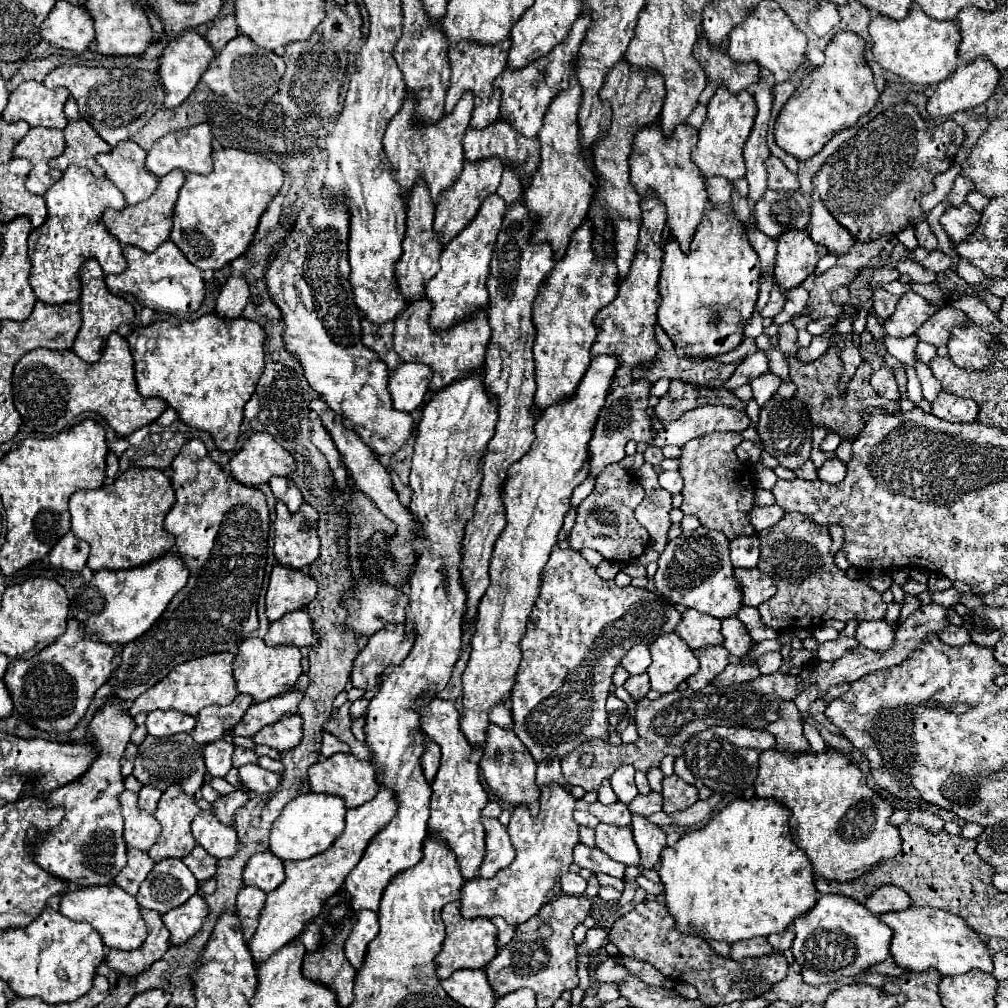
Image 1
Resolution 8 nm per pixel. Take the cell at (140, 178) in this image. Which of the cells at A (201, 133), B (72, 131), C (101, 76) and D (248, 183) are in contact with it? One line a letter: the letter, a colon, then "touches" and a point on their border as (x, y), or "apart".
A: touches (148, 170)
B: touches (98, 163)
C: touches (121, 141)
D: apart

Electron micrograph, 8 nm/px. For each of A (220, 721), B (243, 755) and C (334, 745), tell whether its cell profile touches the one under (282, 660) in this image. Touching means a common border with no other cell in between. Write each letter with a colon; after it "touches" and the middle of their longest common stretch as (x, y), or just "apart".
A: touches (248, 694)
B: apart
C: apart

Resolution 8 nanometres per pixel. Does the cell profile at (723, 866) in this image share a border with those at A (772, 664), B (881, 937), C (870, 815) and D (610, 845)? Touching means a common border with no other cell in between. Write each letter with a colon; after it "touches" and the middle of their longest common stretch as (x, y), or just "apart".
A: apart
B: touches (806, 912)
C: touches (790, 830)
D: apart

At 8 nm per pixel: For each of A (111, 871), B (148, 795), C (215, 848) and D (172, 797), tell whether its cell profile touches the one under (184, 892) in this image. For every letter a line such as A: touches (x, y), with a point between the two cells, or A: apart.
A: apart
B: apart
C: apart
D: touches (168, 857)

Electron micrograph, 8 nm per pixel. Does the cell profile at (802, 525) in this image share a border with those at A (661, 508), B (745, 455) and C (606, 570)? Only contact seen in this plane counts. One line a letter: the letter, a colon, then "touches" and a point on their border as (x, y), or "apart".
A: apart
B: apart
C: apart

